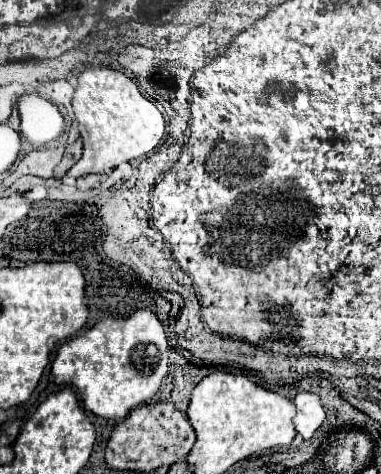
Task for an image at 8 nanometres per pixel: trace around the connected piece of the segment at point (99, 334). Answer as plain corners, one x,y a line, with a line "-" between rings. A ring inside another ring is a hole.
143,309
126,318
103,319
63,343
55,355
51,375
55,383
73,385
89,413
119,421
155,397
169,371
167,353
169,341
163,323
155,313

